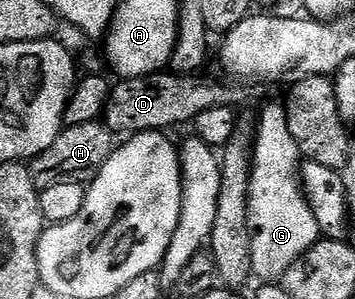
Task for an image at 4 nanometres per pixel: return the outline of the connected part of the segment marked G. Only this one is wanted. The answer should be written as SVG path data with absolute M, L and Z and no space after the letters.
M282 104L271 105L258 116L249 177L248 225L253 275L275 281L321 237L318 221L307 205L300 179L301 154L287 125Z

